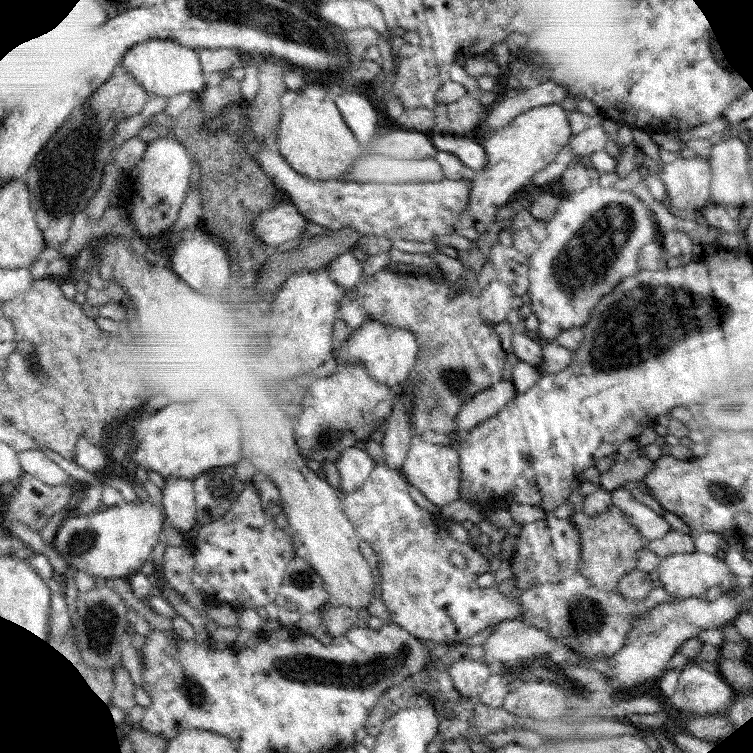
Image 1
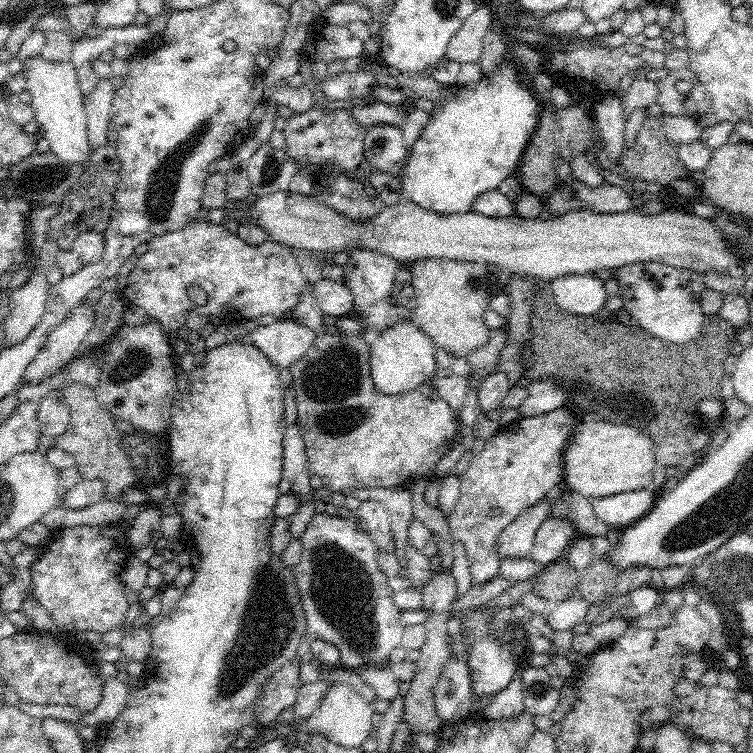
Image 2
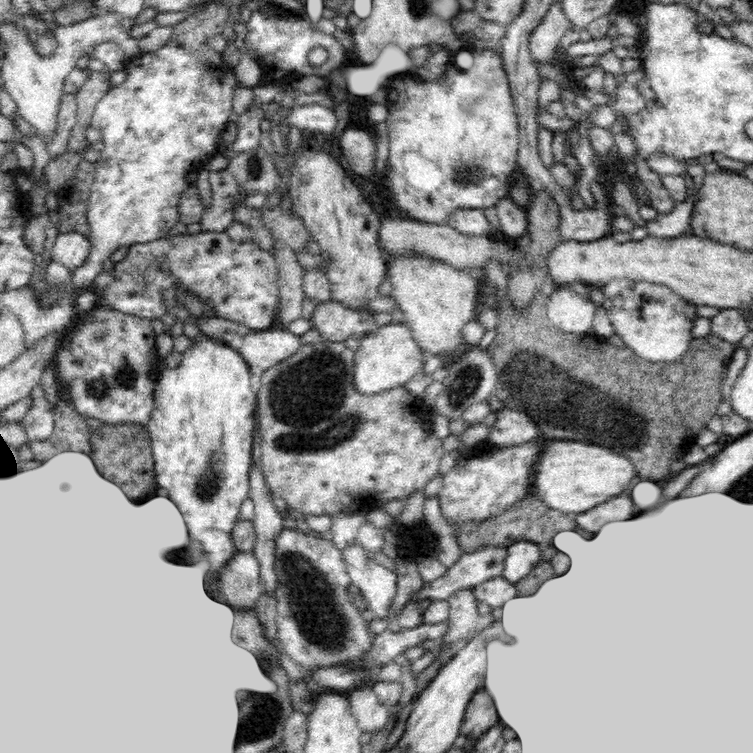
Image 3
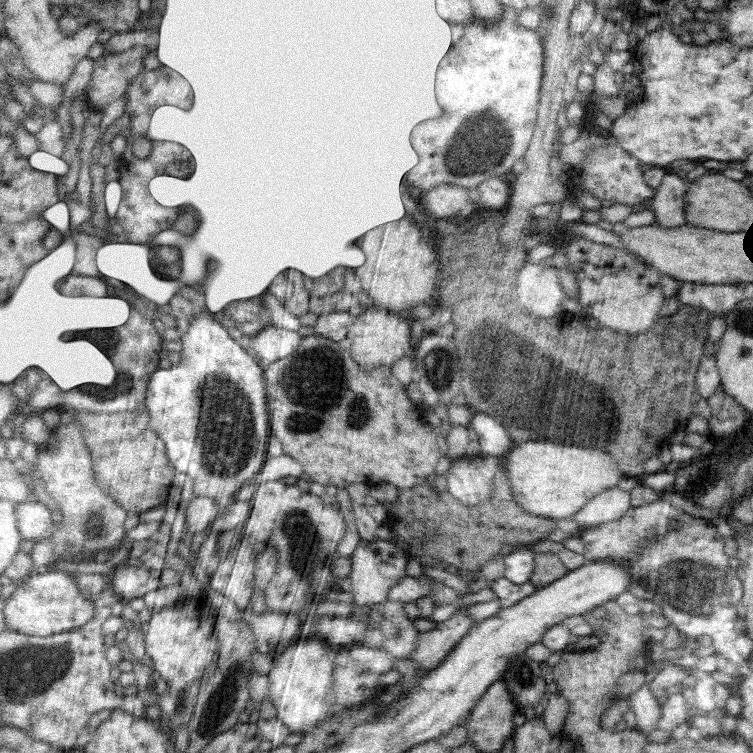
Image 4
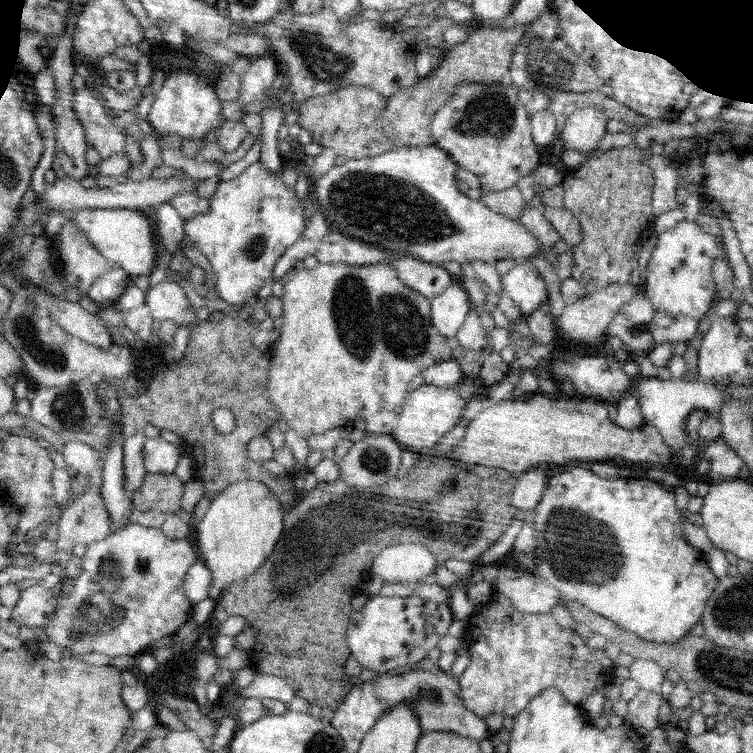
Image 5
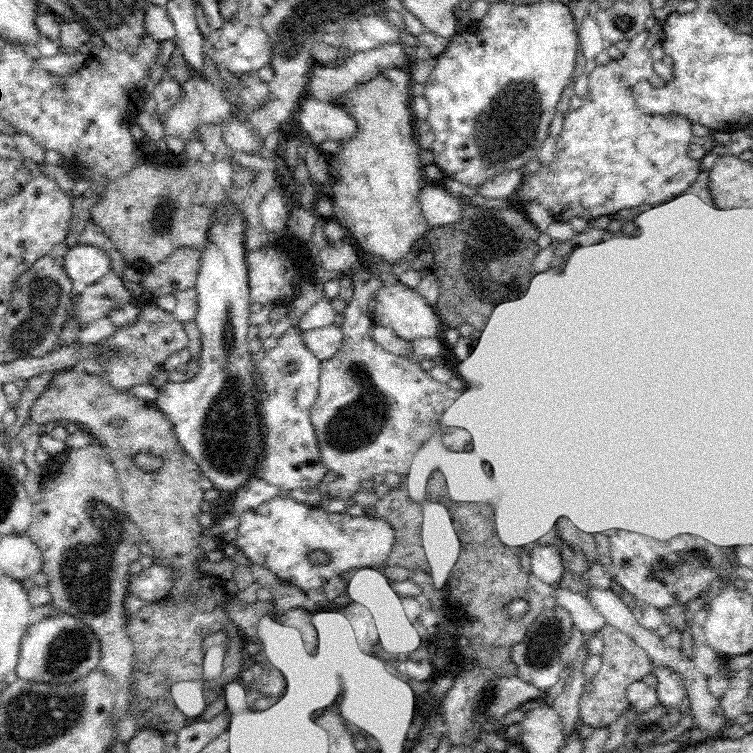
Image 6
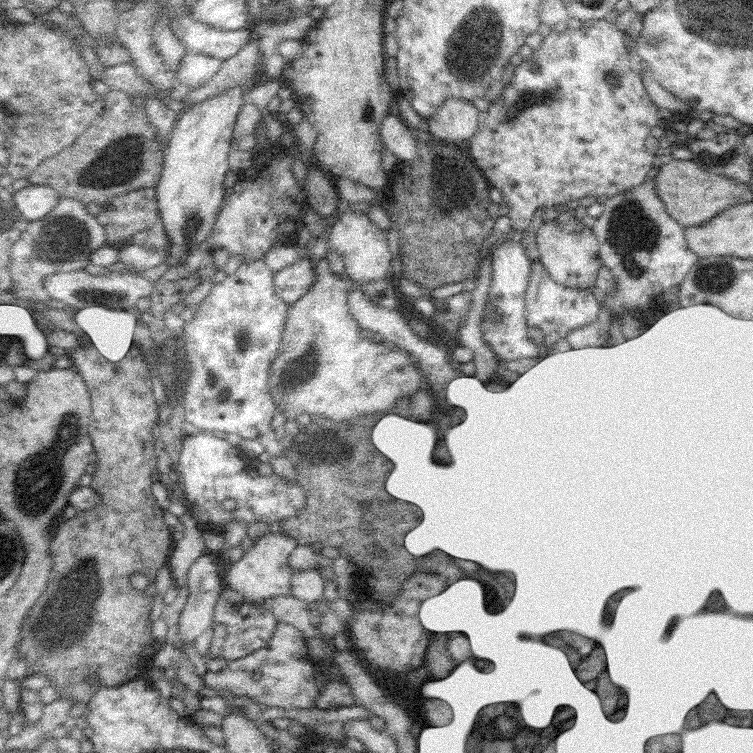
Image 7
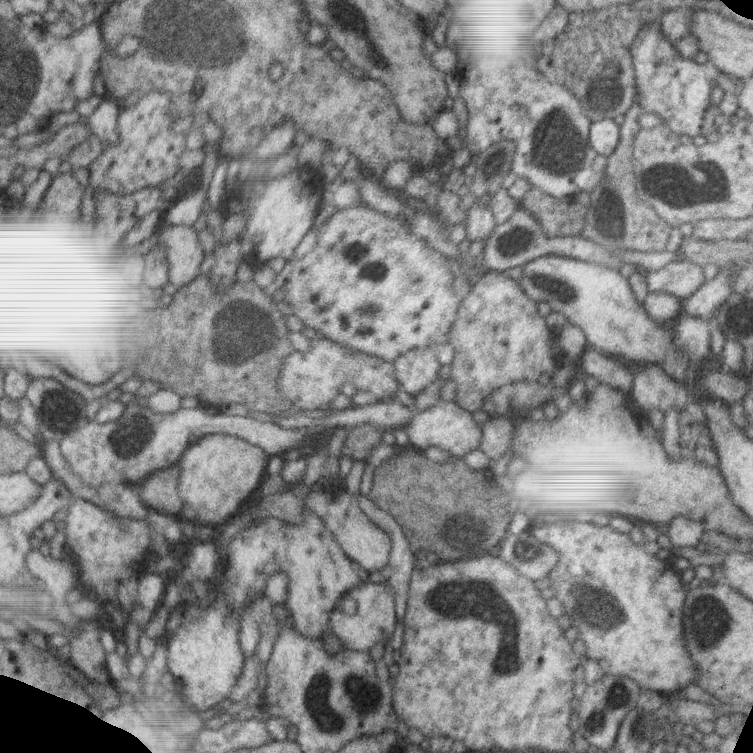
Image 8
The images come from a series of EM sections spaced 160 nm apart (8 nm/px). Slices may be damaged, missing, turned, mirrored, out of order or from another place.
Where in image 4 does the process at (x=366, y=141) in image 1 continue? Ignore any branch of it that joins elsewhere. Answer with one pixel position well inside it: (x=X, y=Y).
(x=613, y=505)

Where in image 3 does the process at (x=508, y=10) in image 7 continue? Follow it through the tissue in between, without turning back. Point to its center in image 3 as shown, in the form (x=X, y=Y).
(x=451, y=144)

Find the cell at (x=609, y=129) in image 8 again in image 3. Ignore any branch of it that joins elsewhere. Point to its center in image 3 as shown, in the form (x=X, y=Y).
(x=71, y=250)

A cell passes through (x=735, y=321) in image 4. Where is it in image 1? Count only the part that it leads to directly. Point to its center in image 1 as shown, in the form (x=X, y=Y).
(x=166, y=67)

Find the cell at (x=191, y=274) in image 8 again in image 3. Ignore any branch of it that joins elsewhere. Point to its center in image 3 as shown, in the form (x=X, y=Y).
(x=333, y=751)

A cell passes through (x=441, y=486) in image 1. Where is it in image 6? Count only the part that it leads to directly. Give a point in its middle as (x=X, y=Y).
(x=323, y=344)

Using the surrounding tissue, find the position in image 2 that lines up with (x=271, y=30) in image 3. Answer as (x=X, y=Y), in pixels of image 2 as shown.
(x=291, y=24)

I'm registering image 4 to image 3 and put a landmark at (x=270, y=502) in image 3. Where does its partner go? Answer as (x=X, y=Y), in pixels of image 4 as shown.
(x=293, y=475)

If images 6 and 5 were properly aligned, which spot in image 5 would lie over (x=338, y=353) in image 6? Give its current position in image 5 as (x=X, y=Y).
(x=433, y=333)

